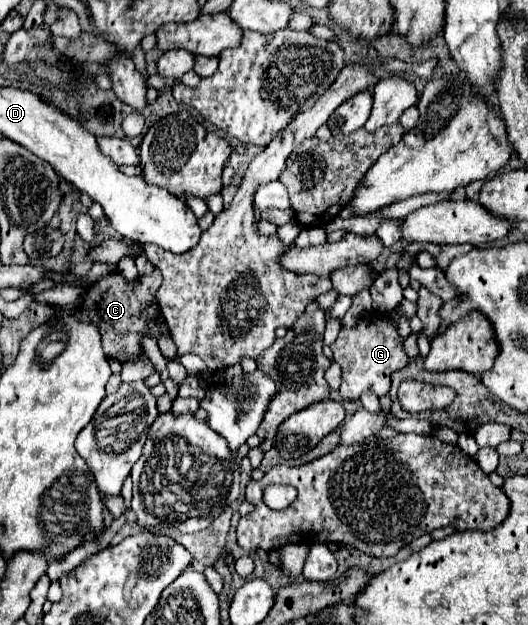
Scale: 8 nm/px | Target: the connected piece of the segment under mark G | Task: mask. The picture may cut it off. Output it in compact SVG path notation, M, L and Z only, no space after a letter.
M368 313L362 321L358 321L352 329L342 329L338 339L330 345L334 353L334 361L342 367L342 387L340 395L348 401L358 401L360 393L372 391L378 397L390 391L390 377L392 373L404 369L408 365L408 357L402 351L402 341L398 337L396 327L386 321L380 313Z

